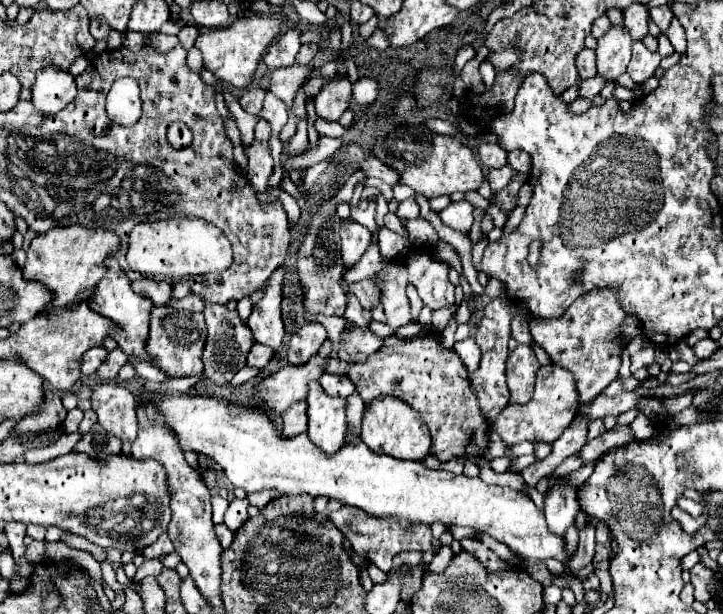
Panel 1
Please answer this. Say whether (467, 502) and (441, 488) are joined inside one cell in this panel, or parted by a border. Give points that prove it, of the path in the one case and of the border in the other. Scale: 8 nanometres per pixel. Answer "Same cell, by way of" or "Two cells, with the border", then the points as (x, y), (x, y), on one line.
Same cell, by way of (453, 502)

